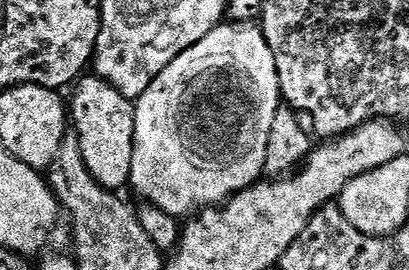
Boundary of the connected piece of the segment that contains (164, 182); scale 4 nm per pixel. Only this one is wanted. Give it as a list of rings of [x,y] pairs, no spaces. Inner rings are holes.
[[[254,22],[216,25],[196,42],[196,46],[177,56],[154,79],[152,86],[137,97],[129,187],[135,188],[146,199],[147,205],[179,218],[221,205],[263,179],[268,158],[268,134],[272,134],[272,122],[276,122],[281,100],[276,58],[261,27]]]

